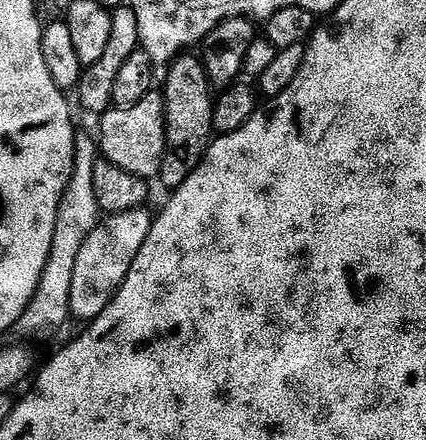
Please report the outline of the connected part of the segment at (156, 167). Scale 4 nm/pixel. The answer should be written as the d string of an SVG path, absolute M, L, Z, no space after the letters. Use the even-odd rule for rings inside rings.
M153 90L129 108L113 107L99 117L100 136L98 152L103 159L135 176L156 178L160 174L160 162L164 159L166 141L164 139L164 98Z

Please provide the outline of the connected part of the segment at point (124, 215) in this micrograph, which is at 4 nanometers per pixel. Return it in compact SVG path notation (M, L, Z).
M136 208L133 212L120 212L101 219L96 229L82 242L82 250L78 250L78 258L74 262L72 289L70 290L69 309L83 322L91 322L114 299L116 292L124 284L124 280L132 273L134 258L138 258L138 250L146 242L152 229L153 213L144 208Z

